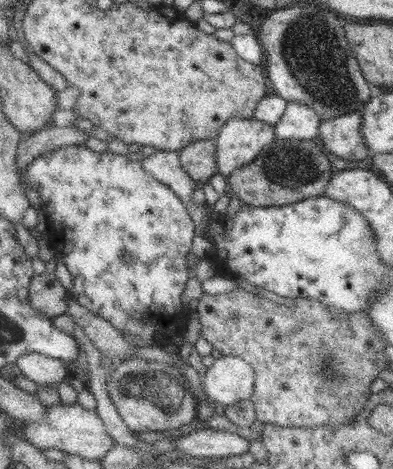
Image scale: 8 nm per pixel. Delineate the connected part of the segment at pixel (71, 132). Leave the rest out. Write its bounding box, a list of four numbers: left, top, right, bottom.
[16,127,92,174]

